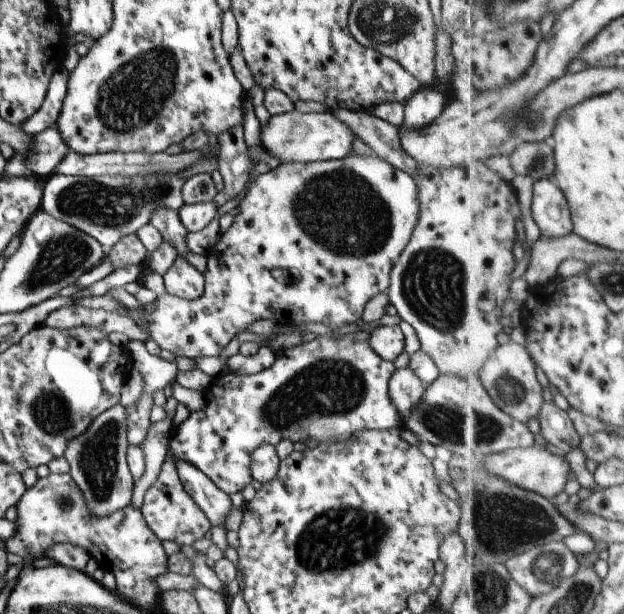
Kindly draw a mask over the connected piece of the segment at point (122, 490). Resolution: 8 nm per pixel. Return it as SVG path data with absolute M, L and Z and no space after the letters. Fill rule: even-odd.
M117 402L100 413L86 430L70 439L63 452L69 464L68 474L80 489L93 516L109 515L130 503L134 479L126 464L126 409Z

